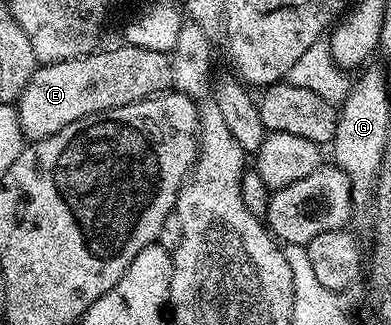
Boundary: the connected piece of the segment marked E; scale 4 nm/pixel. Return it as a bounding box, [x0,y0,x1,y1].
[16,46,173,141]

